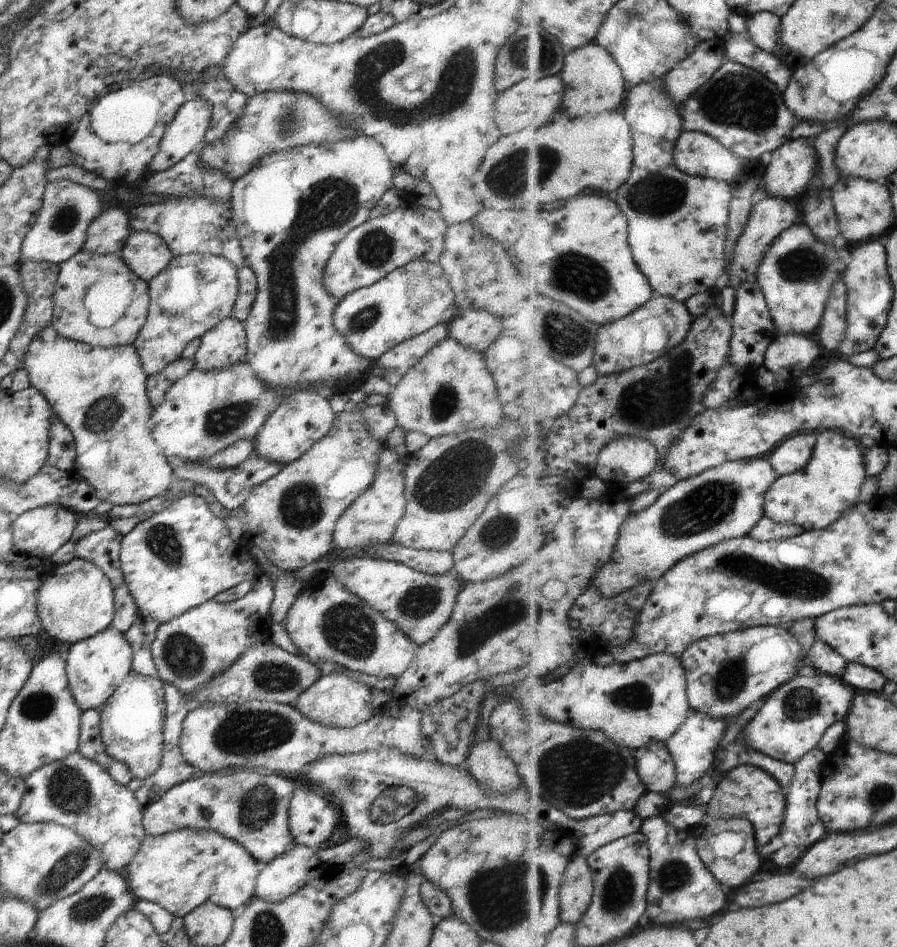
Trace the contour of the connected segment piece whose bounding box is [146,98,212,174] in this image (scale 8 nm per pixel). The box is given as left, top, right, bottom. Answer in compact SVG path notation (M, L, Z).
M200 98L188 99L160 139L157 153L147 164L148 174L172 168L191 152L198 150L210 128L212 105Z

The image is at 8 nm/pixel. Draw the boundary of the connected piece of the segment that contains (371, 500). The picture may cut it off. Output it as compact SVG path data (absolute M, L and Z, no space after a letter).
M382 448L374 482L342 513L335 524L332 546L334 551L363 548L371 544L380 547L390 543L398 521L405 513L405 465L402 456L392 449Z

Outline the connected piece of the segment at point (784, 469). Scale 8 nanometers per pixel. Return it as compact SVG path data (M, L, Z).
M798 433L786 440L770 457L777 473L784 476L803 471L813 459L818 439L817 433Z

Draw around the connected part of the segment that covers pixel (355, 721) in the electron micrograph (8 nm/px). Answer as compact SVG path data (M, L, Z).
M345 671L344 674L322 675L312 686L303 691L294 703L294 707L315 723L330 727L352 728L370 720L374 715L369 703L370 697L369 686L348 677L348 672Z

